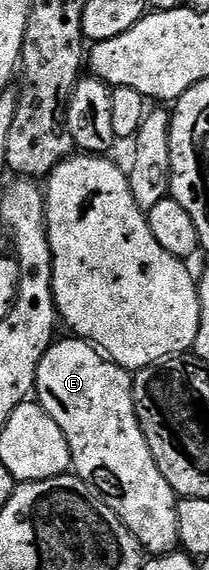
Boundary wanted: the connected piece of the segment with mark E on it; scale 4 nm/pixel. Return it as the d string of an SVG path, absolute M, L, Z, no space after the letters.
M82 338L70 339L56 339L41 358L33 389L37 402L47 411L49 418L61 426L65 442L69 442L74 475L102 496L117 518L121 518L121 522L135 535L140 548L151 554L174 553L179 548L177 497L169 482L165 482L161 470L157 470L153 454L145 442L145 434L137 422L131 393L132 373L100 352L94 344Z

